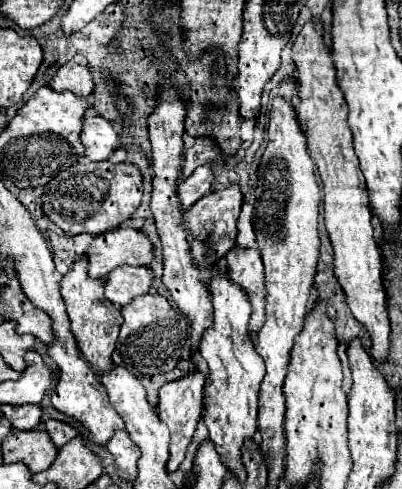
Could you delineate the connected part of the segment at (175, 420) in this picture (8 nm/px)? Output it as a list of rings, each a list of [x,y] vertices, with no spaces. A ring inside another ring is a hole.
[[[193,370],[189,374],[185,374],[179,380],[171,380],[167,382],[161,390],[159,390],[159,404],[157,404],[157,414],[159,418],[169,426],[171,430],[171,458],[169,458],[169,472],[175,472],[187,452],[187,446],[193,438],[193,432],[197,428],[197,422],[201,420],[201,412],[203,412],[203,386],[205,386],[205,374],[199,370]]]

